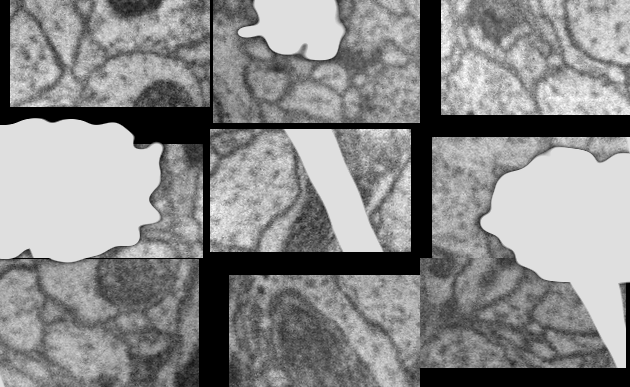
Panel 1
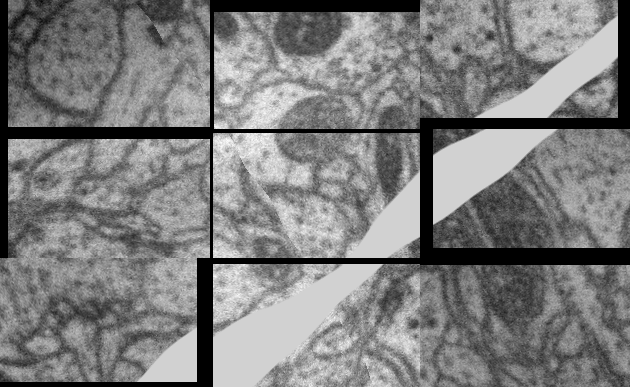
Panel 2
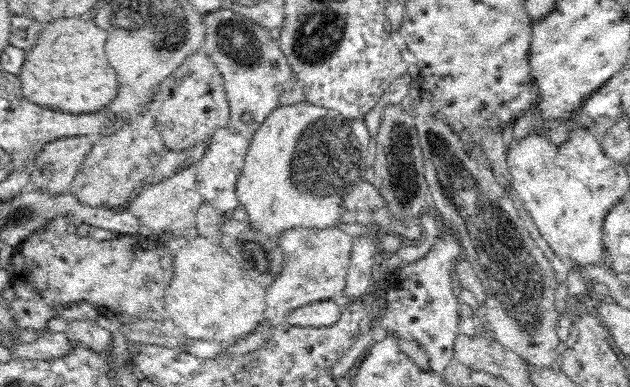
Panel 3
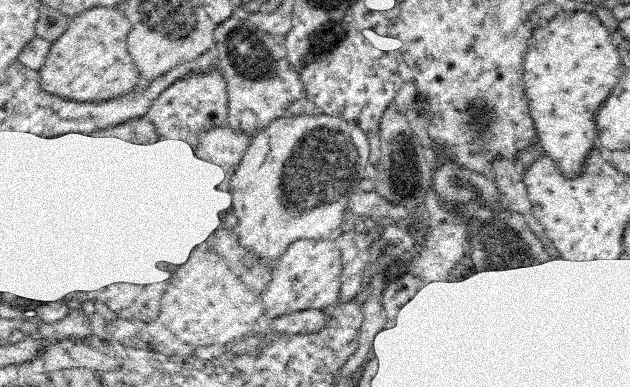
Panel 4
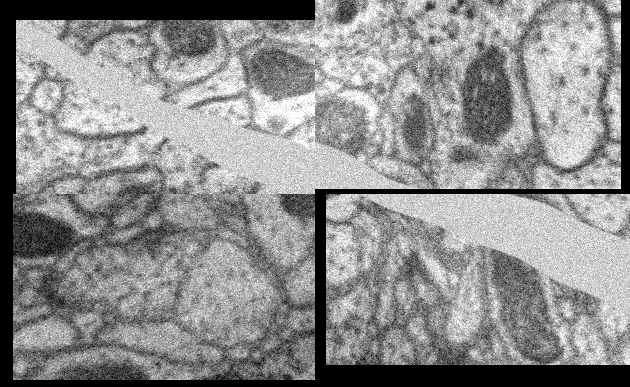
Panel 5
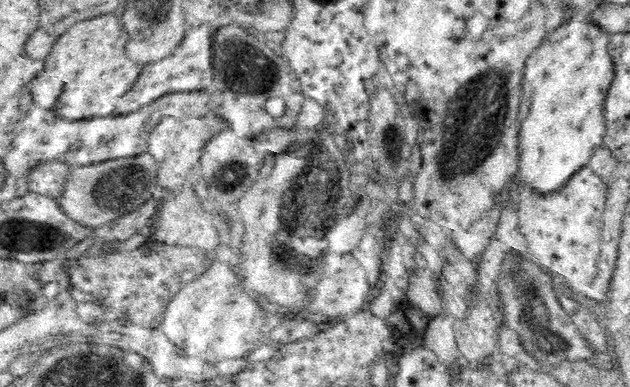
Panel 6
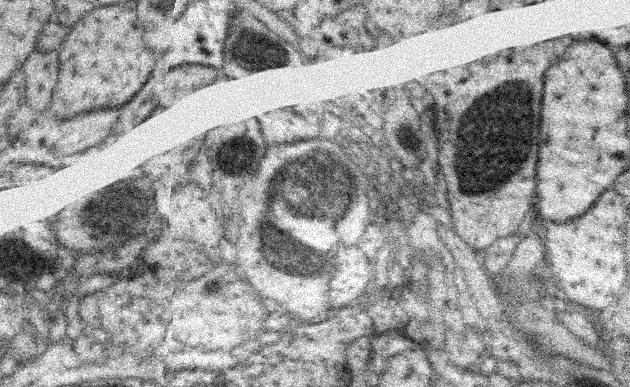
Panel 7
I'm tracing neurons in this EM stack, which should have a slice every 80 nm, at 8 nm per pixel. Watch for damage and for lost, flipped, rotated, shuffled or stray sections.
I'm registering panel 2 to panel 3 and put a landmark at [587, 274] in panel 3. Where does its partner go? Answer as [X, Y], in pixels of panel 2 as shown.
[591, 297]

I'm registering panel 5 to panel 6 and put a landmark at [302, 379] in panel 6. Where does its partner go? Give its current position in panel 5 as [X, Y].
[308, 374]

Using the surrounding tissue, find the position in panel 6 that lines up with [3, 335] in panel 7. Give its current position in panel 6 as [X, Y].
[2, 295]

